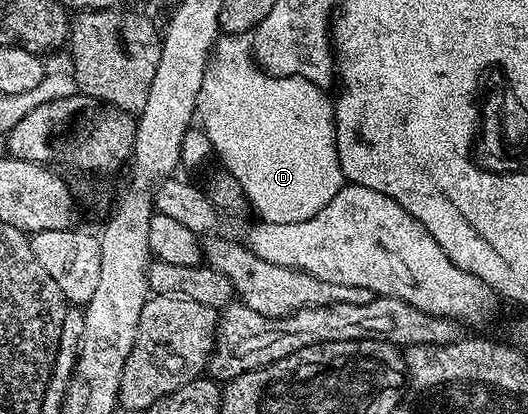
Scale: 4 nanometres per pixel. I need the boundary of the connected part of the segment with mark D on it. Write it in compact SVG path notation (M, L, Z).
M226 38L219 39L214 46L214 51L210 53L210 60L206 63L204 70L204 82L200 82L200 94L198 95L197 119L200 121L200 127L203 132L208 134L210 146L213 155L222 159L225 171L242 188L242 195L258 211L257 219L267 224L283 224L284 222L300 222L304 218L312 218L312 214L320 214L332 198L341 190L344 177L342 167L338 161L338 151L336 150L336 130L334 129L334 104L326 97L327 93L323 89L317 88L310 80L305 80L303 76L271 76L269 72L263 72L259 69L257 63L252 59L251 53L246 52L234 42Z

